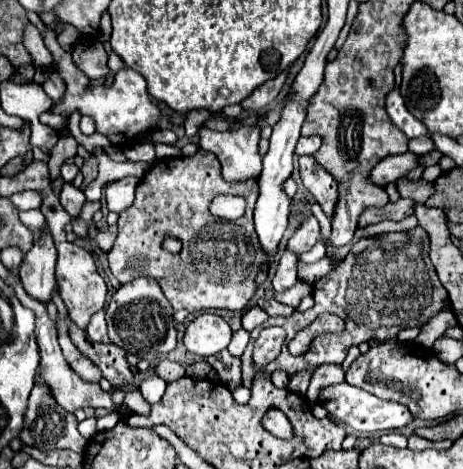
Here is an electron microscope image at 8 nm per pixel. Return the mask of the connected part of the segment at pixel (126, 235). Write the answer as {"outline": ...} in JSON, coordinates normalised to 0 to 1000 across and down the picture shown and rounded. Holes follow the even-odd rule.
{"outline":[[[432,318],[415,335],[384,335],[384,339],[341,339],[328,360],[311,373],[294,403],[294,429],[281,446],[259,454],[255,463],[255,505],[233,535],[233,557],[238,557],[238,578],[259,603],[276,603],[281,595],[298,591],[320,591],[337,595],[346,608],[350,625],[367,642],[376,659],[402,659],[406,667],[428,667],[441,659],[497,659],[497,663],[523,663],[536,655],[540,638],[557,620],[557,578],[583,561],[583,544],[566,527],[549,475],[544,475],[544,450],[549,433],[557,424],[557,390],[553,382],[536,386],[514,386],[497,390],[479,377],[475,343],[467,339],[462,326]],[[475,416],[523,416],[531,420],[531,454],[527,463],[510,471],[488,471],[454,458],[449,437],[454,429]],[[359,505],[380,505],[393,514],[393,535],[389,539],[367,539],[350,527],[350,514]]]}

